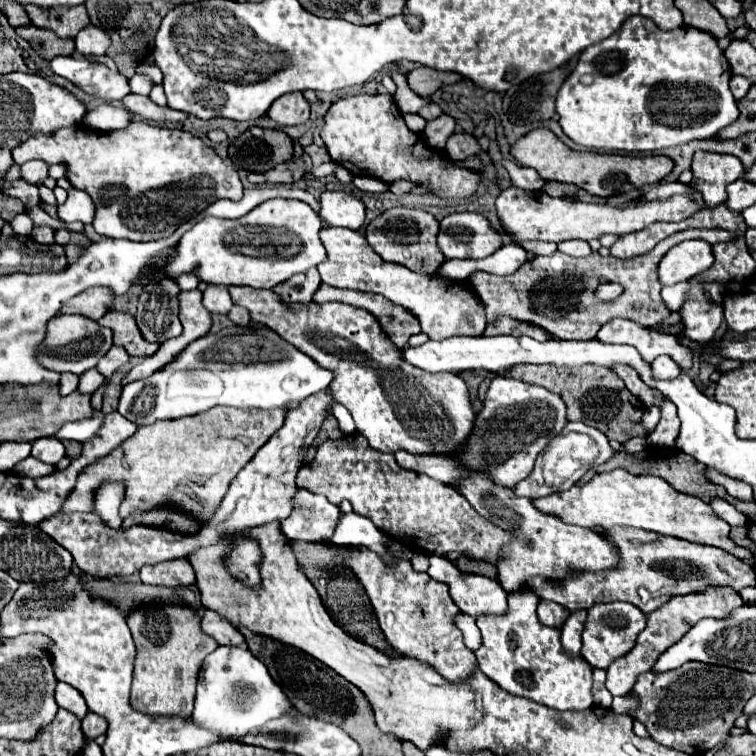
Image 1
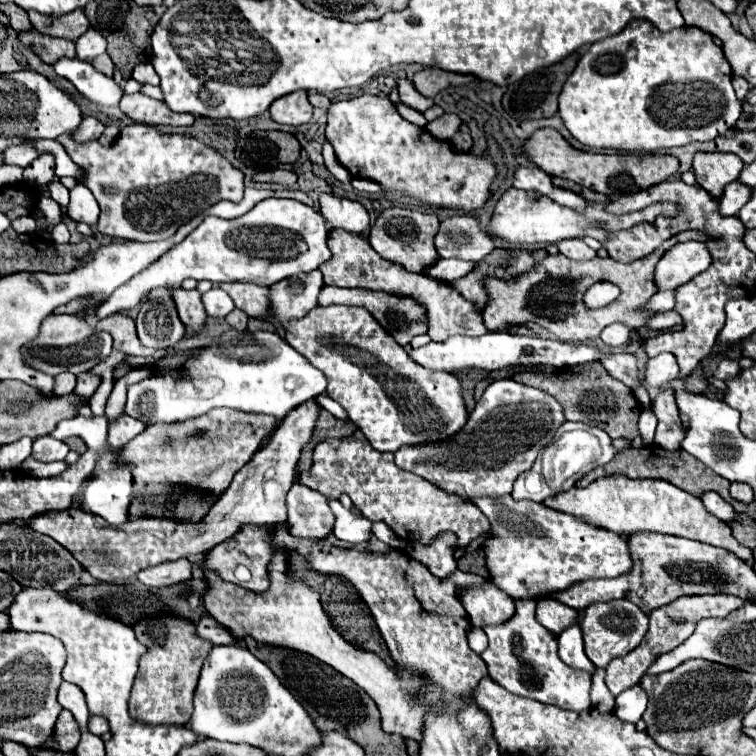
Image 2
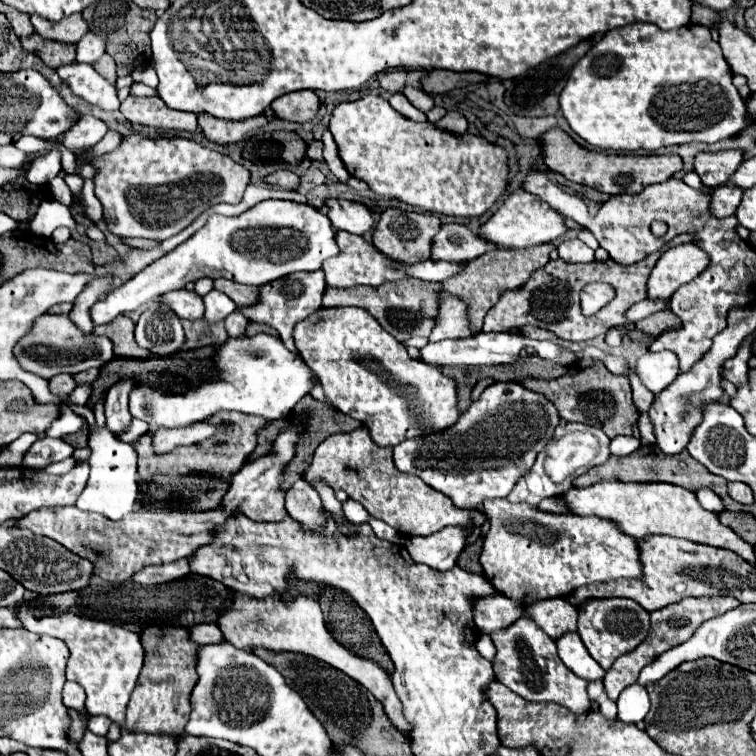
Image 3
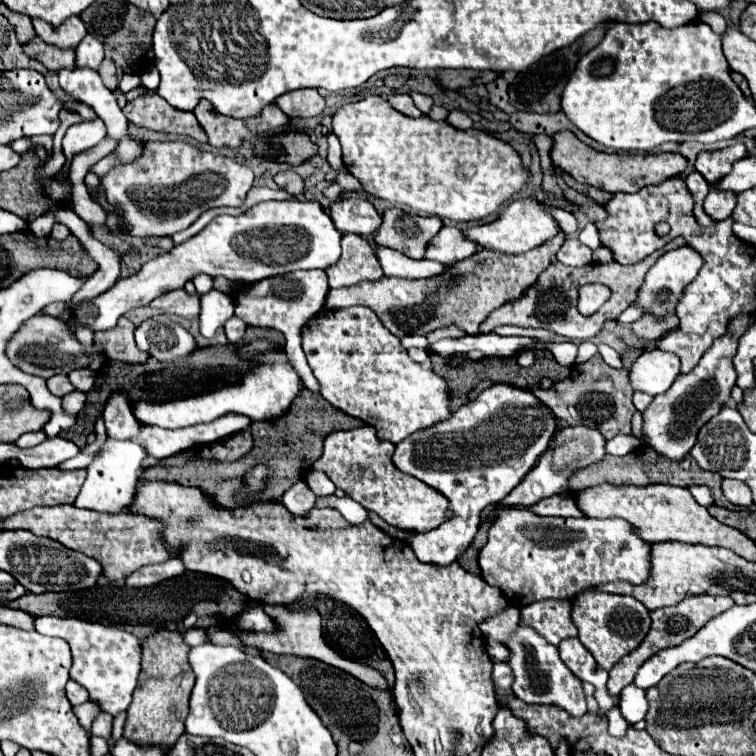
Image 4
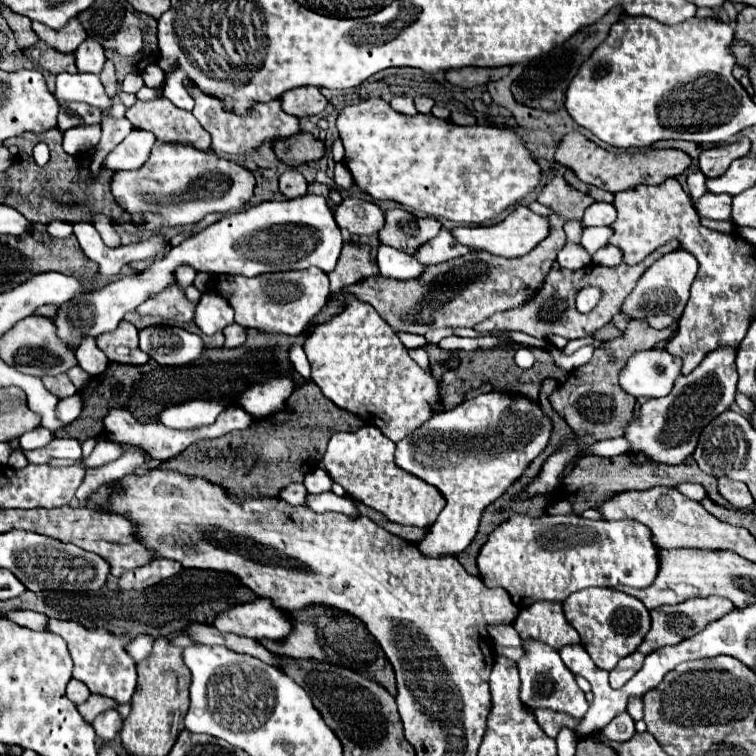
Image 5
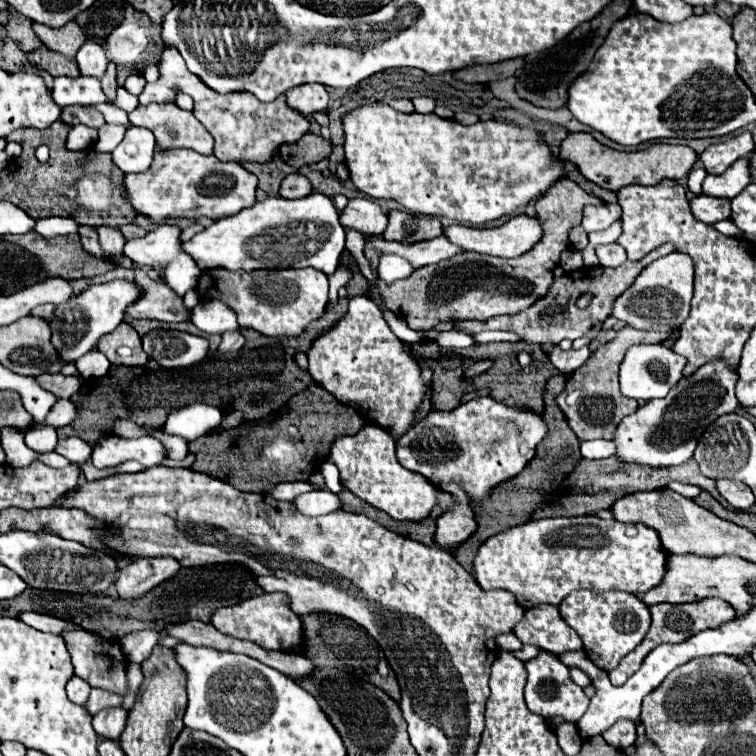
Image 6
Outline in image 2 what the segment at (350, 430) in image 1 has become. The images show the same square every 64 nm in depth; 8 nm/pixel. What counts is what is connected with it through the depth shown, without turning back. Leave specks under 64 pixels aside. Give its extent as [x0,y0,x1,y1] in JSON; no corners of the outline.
[316,394,349,421]

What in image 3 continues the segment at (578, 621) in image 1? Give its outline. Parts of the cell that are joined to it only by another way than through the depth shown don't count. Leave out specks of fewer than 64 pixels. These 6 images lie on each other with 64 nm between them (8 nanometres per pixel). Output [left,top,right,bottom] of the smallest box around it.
[556,632,606,682]

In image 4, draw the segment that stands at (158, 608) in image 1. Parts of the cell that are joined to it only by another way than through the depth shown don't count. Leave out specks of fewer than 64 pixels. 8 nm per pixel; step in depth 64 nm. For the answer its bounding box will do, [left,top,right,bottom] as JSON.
[124,632,194,746]

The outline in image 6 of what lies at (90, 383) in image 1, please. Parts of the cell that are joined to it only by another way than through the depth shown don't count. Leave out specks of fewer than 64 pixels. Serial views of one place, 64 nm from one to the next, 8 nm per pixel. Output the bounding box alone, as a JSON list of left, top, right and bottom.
[48,400,76,426]

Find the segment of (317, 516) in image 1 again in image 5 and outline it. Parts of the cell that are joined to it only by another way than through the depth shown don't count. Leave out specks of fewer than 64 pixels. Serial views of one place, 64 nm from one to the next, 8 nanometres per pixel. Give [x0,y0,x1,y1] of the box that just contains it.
[280,484,306,506]

